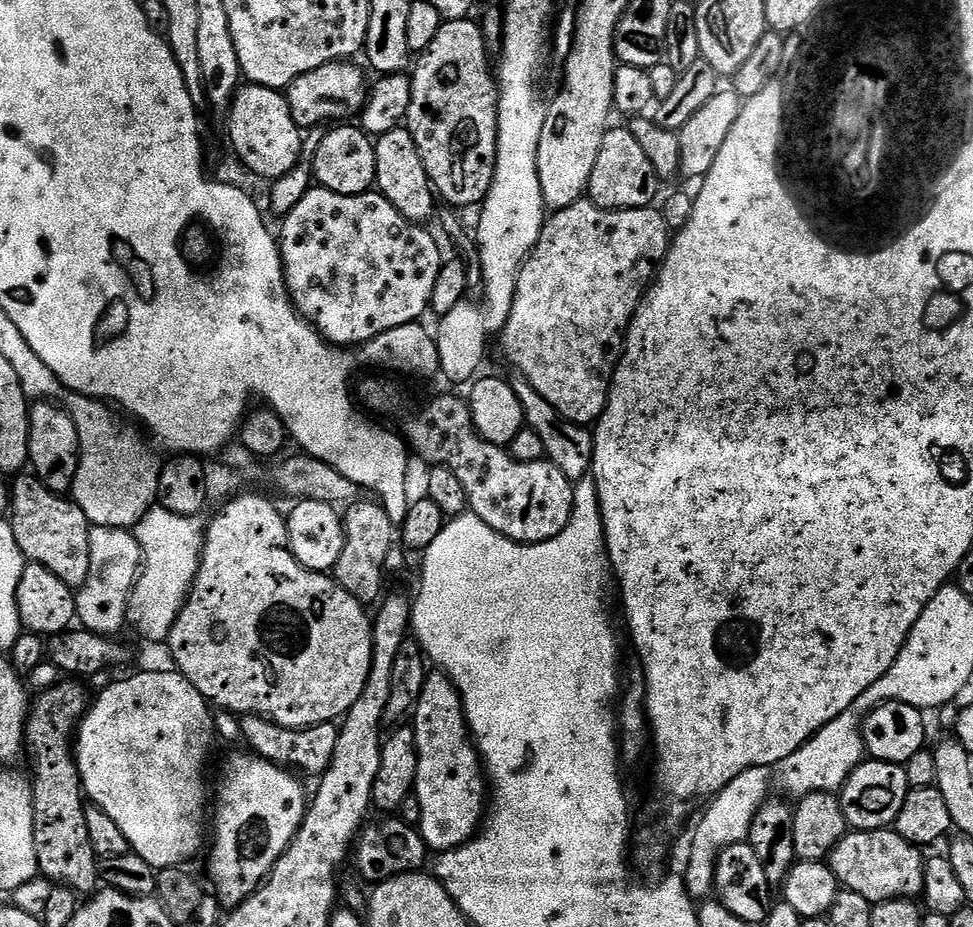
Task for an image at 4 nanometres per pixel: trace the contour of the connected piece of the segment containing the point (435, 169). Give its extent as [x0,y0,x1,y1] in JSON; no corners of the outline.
[406,18,500,208]

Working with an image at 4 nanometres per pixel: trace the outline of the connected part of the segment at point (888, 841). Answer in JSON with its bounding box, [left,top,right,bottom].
[830,828,925,906]

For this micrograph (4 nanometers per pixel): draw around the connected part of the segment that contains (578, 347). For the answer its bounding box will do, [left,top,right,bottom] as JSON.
[502,198,670,426]

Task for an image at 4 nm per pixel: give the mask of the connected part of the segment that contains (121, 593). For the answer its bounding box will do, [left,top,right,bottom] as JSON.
[77,526,143,636]

